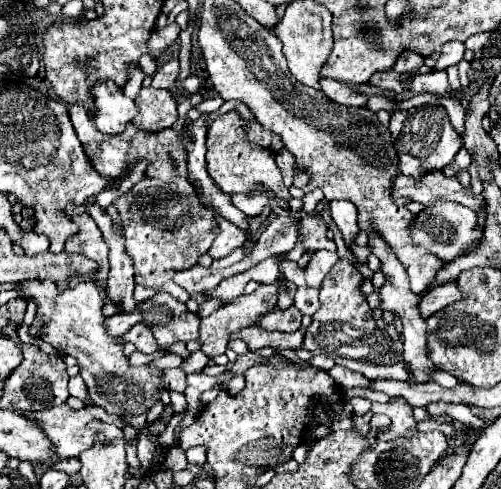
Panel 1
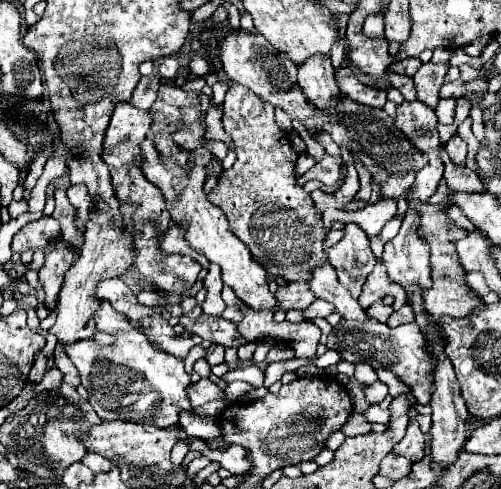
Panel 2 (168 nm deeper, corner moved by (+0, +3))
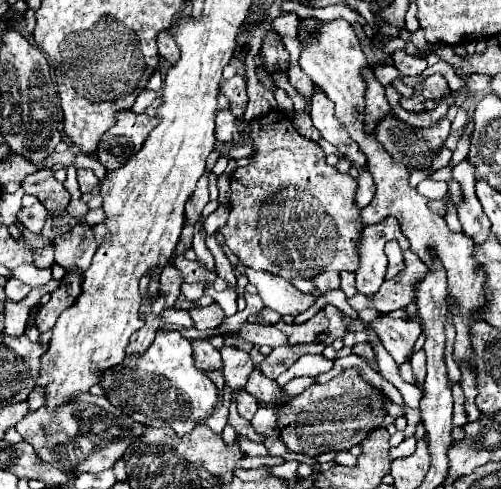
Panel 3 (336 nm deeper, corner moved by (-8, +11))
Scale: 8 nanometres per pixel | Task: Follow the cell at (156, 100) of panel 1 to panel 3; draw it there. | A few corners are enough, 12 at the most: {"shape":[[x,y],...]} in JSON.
{"shape":[[218,109],[216,131],[218,141],[238,139],[234,115]]}

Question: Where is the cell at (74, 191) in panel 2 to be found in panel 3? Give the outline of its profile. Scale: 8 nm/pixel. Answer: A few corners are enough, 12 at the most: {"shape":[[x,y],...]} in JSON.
{"shape":[[78,169],[78,185],[84,193],[100,183],[92,169]]}

